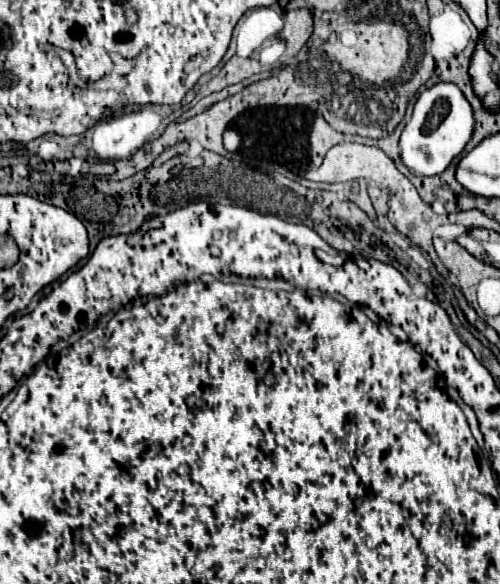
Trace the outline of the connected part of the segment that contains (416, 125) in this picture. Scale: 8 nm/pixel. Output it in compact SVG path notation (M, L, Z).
M438 83L420 93L410 123L404 127L400 137L400 159L402 163L420 175L432 177L442 173L450 161L462 153L472 137L474 117L472 107L464 99L462 91L454 83Z

